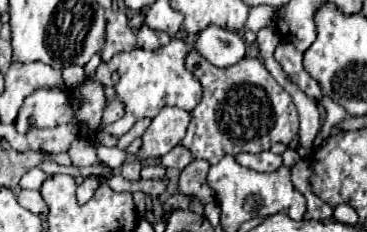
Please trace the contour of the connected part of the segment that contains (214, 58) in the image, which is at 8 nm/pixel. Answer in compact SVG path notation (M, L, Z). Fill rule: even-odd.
M209 26L199 34L195 50L213 66L227 68L237 64L245 56L245 40L237 32L229 32L219 26Z

